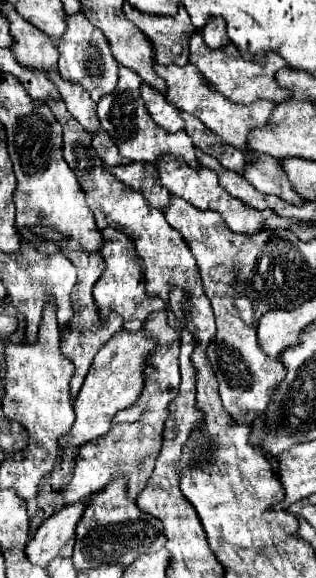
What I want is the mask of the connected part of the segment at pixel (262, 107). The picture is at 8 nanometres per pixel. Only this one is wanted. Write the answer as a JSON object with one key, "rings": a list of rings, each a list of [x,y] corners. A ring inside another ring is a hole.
{"rings":[[[154,65],[156,75],[160,75],[168,89],[166,89],[166,99],[172,101],[178,109],[192,113],[194,117],[198,117],[212,133],[216,133],[218,137],[222,137],[226,143],[234,145],[234,147],[246,147],[246,139],[248,139],[248,131],[252,131],[254,127],[262,127],[266,125],[266,121],[270,119],[270,111],[276,107],[276,103],[272,101],[264,101],[258,99],[250,105],[240,105],[240,103],[232,103],[230,99],[226,99],[222,93],[214,91],[214,87],[210,87],[210,83],[206,83],[204,75],[192,65]]]}

